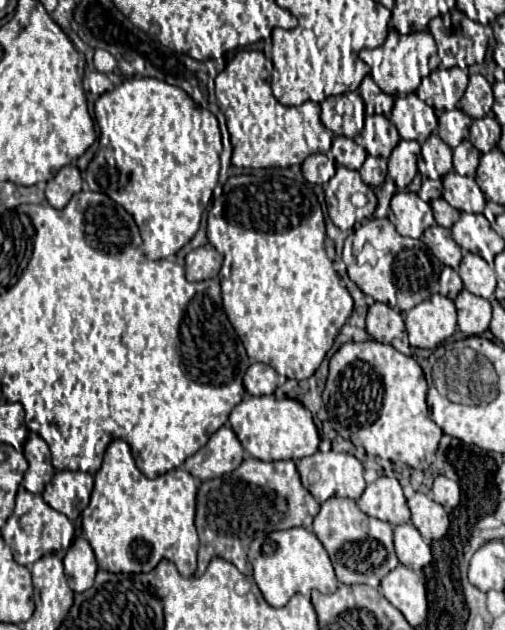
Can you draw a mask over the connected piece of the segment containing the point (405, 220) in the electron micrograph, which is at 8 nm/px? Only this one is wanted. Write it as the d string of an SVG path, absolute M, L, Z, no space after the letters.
M398 192L392 198L390 210L394 214L394 226L402 236L422 238L424 230L436 224L430 204L414 192Z

